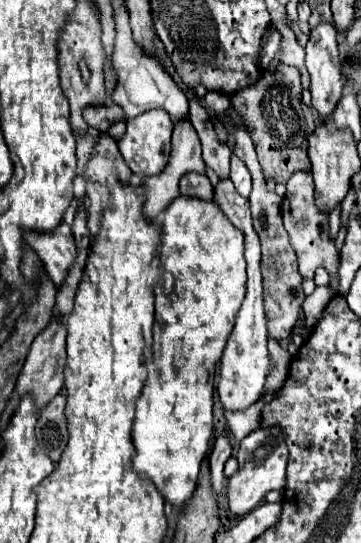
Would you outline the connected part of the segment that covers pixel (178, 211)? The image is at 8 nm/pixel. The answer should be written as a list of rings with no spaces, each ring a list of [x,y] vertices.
[[[179,196],[169,204],[169,208],[163,212],[163,250],[161,250],[161,280],[155,286],[155,324],[153,324],[153,346],[151,346],[151,362],[149,362],[149,374],[143,386],[143,400],[137,400],[137,410],[135,410],[135,424],[133,424],[133,444],[135,444],[135,458],[133,466],[137,472],[143,472],[149,480],[155,482],[157,490],[163,494],[165,500],[169,500],[175,508],[181,508],[185,500],[193,494],[197,486],[197,474],[201,460],[205,458],[205,452],[209,448],[209,438],[213,430],[213,376],[217,362],[221,360],[225,340],[229,338],[229,332],[233,330],[233,320],[237,316],[237,308],[241,308],[241,302],[245,298],[245,258],[243,258],[243,236],[241,230],[237,230],[229,218],[223,214],[223,210],[213,202],[213,200],[199,200],[191,196]]]

